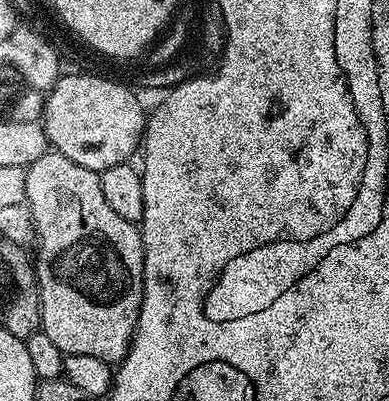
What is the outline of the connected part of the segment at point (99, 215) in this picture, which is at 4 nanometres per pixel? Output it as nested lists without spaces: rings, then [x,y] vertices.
[[[47,150],[40,158],[25,169],[25,203],[33,215],[33,230],[35,233],[35,245],[37,244],[37,258],[35,254],[35,265],[37,271],[38,294],[41,301],[41,324],[40,331],[51,338],[51,342],[58,347],[58,350],[65,356],[78,356],[79,354],[91,354],[91,358],[99,358],[103,363],[110,366],[120,365],[129,353],[129,343],[133,341],[133,332],[137,329],[139,310],[143,302],[143,242],[141,241],[141,230],[138,225],[127,222],[127,218],[119,218],[111,205],[107,203],[107,197],[103,195],[100,175],[87,166],[79,166],[79,162],[71,162],[63,154]]]

